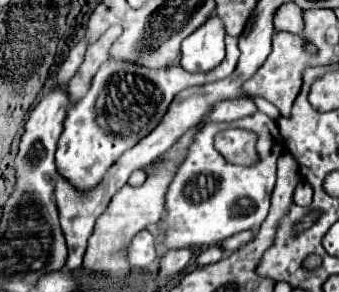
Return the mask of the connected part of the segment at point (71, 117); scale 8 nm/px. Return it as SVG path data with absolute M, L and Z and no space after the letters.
M226 35L225 50L223 62L205 74L189 74L181 66L149 70L141 68L139 64L107 60L95 74L87 96L81 102L73 104L73 108L69 108L67 112L65 128L55 154L57 170L61 172L61 176L79 192L93 190L125 150L133 148L141 138L157 128L177 92L191 86L215 82L231 74L239 60L237 37Z

